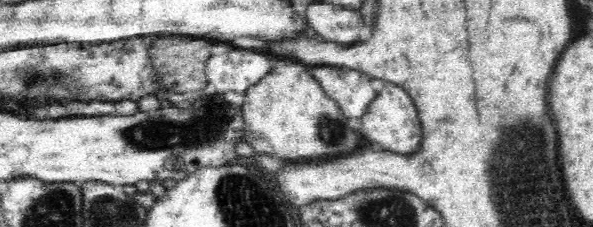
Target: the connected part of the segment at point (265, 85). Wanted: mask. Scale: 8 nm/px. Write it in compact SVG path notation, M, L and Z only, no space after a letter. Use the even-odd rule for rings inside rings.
M292 58L278 60L276 66L272 66L260 80L252 82L244 90L244 102L240 107L244 130L242 137L246 139L258 153L267 153L283 160L318 160L324 156L342 154L348 150L358 148L360 136L346 126L346 116L338 103L330 98L320 86L319 80L308 72L308 66L304 63L296 64Z

